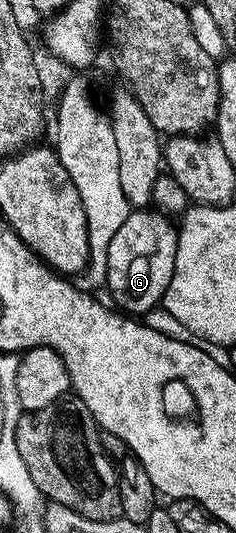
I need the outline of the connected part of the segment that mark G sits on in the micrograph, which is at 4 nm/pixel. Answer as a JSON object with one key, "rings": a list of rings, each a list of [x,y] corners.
{"rings":[[[157,209],[132,210],[109,243],[105,283],[113,302],[129,315],[145,315],[156,308],[172,281],[179,246],[178,228],[164,212]]]}

